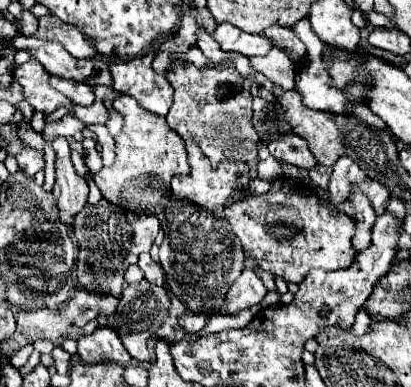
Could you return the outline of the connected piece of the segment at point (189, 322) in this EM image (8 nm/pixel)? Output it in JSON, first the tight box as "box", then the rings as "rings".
{"box":[177,310,207,332],"rings":[[[187,310],[177,322],[185,332],[201,332],[207,322],[207,314],[193,314],[191,310]]]}

